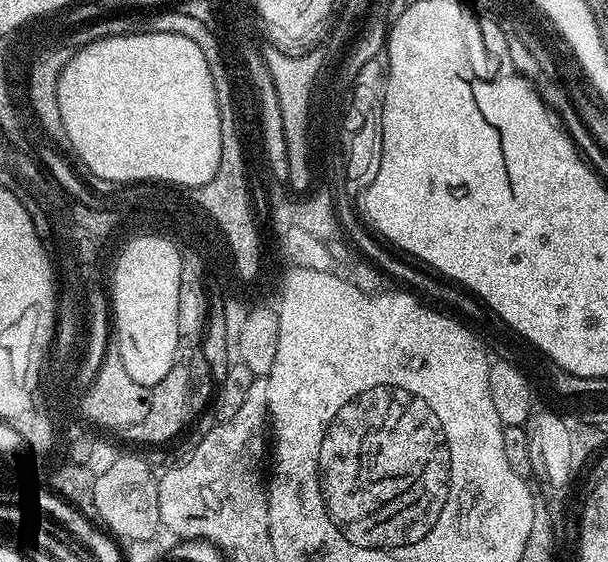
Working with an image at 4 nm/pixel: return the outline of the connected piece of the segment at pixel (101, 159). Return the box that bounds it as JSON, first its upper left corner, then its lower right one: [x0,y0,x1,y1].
[62,32,221,184]

